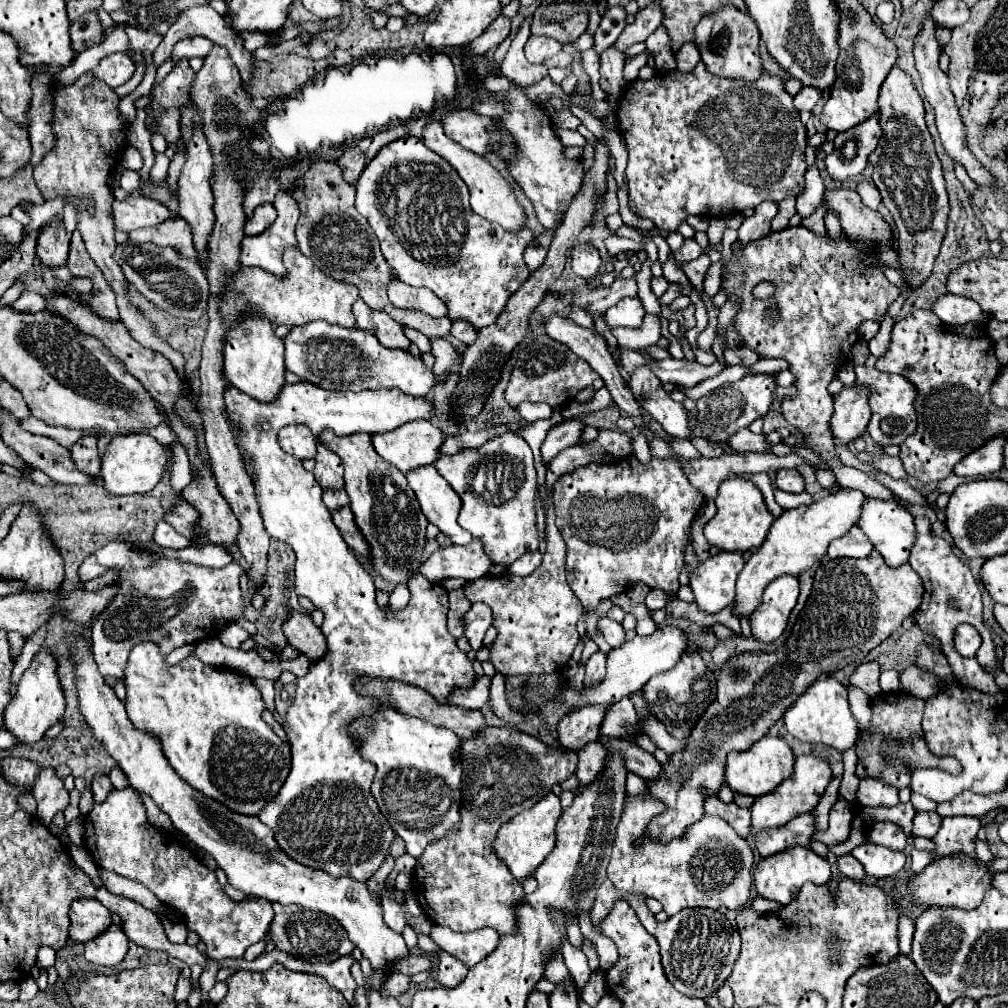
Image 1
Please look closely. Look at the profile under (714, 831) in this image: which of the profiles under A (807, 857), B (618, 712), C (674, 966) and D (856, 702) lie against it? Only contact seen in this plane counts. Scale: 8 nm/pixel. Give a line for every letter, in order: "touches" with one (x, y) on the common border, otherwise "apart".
A: touches (752, 878)
B: apart
C: touches (694, 907)
D: apart

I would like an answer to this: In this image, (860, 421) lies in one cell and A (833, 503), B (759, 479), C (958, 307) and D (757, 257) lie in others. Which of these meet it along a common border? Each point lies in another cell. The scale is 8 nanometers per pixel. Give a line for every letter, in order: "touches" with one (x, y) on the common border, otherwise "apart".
A: apart
B: apart
C: apart
D: touches (830, 420)

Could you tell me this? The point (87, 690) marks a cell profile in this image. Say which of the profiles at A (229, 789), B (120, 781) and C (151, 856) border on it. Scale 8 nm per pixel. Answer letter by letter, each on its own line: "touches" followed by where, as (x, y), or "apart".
A: touches (177, 773)
B: touches (125, 775)
C: touches (260, 898)

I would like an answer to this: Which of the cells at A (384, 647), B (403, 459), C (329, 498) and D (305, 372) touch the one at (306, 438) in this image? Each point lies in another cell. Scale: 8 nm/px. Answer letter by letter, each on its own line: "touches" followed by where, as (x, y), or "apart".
A: touches (290, 425)
B: apart
C: apart
D: apart

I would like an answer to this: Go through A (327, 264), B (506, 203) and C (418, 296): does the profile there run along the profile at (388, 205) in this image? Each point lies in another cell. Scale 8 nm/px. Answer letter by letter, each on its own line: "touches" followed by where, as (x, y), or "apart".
A: touches (377, 238)
B: touches (468, 191)
C: touches (428, 289)

